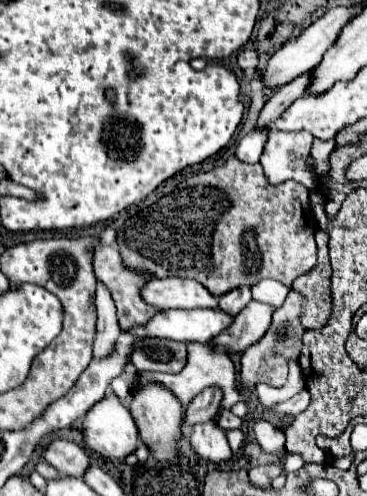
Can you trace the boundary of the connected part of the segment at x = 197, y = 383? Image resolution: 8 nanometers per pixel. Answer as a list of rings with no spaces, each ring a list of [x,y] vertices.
[[[189,342],[187,344],[189,348],[189,356],[187,356],[187,364],[185,368],[179,372],[179,374],[157,374],[157,372],[143,372],[139,376],[139,386],[145,386],[149,382],[157,382],[161,384],[163,388],[171,390],[181,404],[189,404],[199,392],[203,392],[203,388],[207,386],[219,386],[223,388],[223,402],[221,402],[221,408],[231,408],[233,404],[237,402],[247,402],[243,390],[239,388],[237,384],[237,374],[235,374],[235,366],[231,362],[231,358],[227,358],[227,354],[215,346],[209,346],[209,344],[199,344],[199,342]]]

